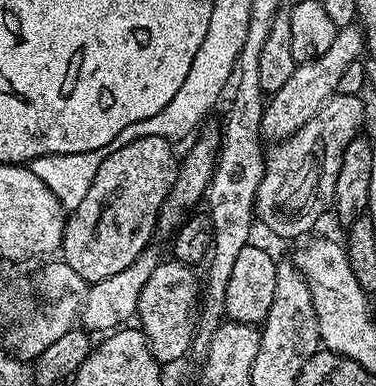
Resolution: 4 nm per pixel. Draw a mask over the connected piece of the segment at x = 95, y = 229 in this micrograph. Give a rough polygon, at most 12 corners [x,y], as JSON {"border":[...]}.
{"border":[[161,136],[97,168],[61,260],[117,276],[156,237],[180,159]]}

